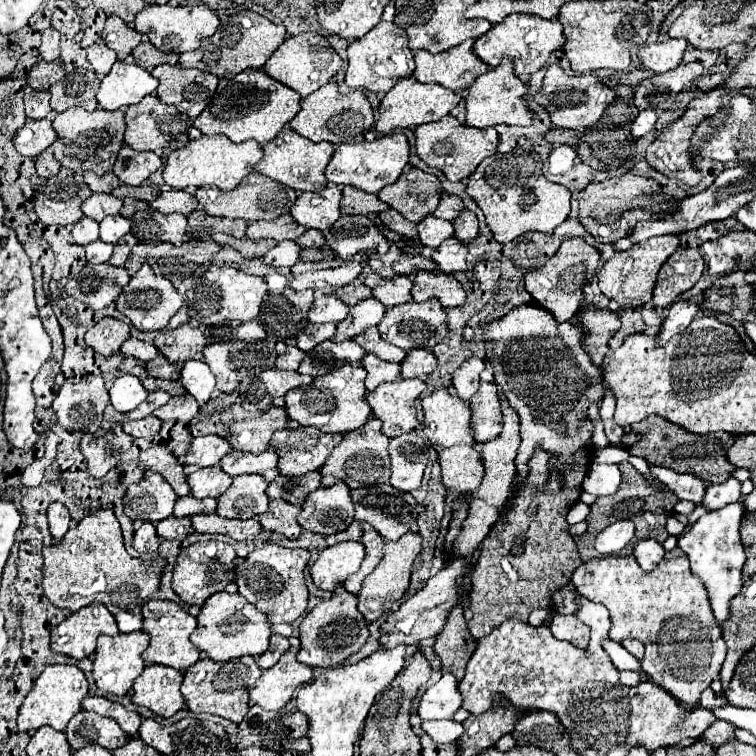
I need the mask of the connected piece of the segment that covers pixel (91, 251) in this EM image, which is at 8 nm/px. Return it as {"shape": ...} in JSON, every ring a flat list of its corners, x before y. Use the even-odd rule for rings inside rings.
{"shape":[[101,239,99,241,93,241,85,247,85,253,87,253,87,261,91,263,107,263,111,259,111,253,113,253,113,245,111,243,103,243]]}

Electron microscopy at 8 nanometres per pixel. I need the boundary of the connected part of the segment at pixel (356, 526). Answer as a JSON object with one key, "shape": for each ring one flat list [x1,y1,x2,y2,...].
{"shape":[[355,521,349,529,345,529,343,533,337,533,337,541,359,541,359,539,361,539,361,535,363,535,365,525,367,525,367,523,363,523,363,521]]}

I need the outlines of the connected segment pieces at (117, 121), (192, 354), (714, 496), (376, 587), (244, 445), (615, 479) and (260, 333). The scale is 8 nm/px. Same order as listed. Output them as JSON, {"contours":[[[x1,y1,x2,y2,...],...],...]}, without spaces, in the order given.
{"contours":[[[71,107,63,113,57,113,57,117,53,119,53,129,57,131,57,141,51,145,51,149,63,167,69,167,73,171,93,171,97,175,105,175,113,169,119,149,123,147,125,115,123,111,105,111,101,107,95,111]],[[183,323,177,329,161,331,155,337,155,347,171,363,183,363,189,359,203,359,205,337,203,337,201,329,191,327,191,323]],[[729,477,721,485,709,485,703,505,707,509,715,511,715,509,721,509,721,507,725,507,733,501,739,501,739,499,741,499,741,481,735,477]],[[405,533,397,543,387,543,385,545,385,553,383,553,383,559,381,563,375,567,375,571,371,575,365,577,363,581,363,587,357,595,359,599,359,611,363,613,363,617,373,623,377,621,379,617,387,617,391,613,391,607,395,601,399,601,399,589,395,587,401,587,403,595,409,587,409,577,411,577,411,567,417,559,417,555,421,553,421,535,419,533]],[[271,407,259,417,233,423,229,427,227,441,233,445,233,449,249,451,249,453,263,453,269,449,269,441,273,433,287,429,287,423,289,423,287,409]],[[591,465,583,481,583,491,601,497,613,495,621,487,621,471,617,465]],[[255,320,247,321,236,326,236,338,246,341,260,341,266,338,266,332]]]}

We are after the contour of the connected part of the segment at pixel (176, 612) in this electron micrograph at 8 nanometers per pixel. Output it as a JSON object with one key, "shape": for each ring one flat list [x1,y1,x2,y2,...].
{"shape":[[151,599,143,605,143,631,151,635,151,643,143,653,145,663,159,663,167,665,179,671,189,669,197,659,199,659,199,647,195,647,189,641,189,635,195,631,197,619,187,613,179,603,175,601,161,601,161,599]]}

